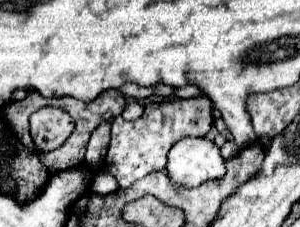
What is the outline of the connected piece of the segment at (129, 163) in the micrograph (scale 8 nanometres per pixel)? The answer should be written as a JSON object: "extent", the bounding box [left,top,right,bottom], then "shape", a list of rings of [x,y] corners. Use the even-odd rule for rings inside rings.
{"extent":[104,95,212,189],"shape":[[[204,95],[146,105],[144,115],[136,121],[124,121],[118,117],[112,121],[112,141],[104,159],[104,171],[114,175],[118,185],[126,189],[136,179],[162,171],[166,167],[166,153],[176,141],[182,137],[206,137],[206,133],[212,129],[212,123],[210,99]]]}

